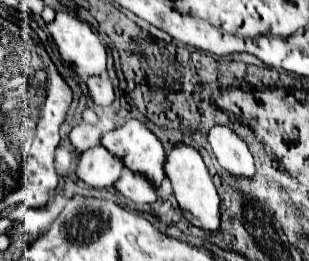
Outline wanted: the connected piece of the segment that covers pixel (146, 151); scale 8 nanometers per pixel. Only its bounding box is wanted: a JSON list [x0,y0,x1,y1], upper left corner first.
[102,119,166,187]

